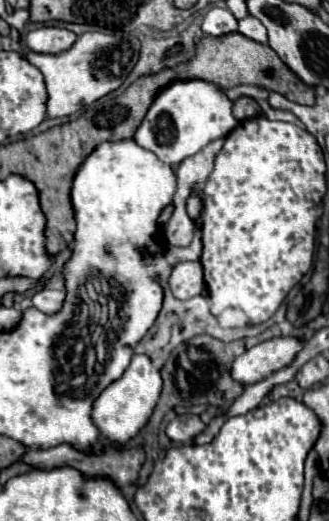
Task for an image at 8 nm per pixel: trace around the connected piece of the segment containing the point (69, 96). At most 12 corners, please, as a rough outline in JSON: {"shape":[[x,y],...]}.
{"shape":[[83,33],[67,51],[27,51],[47,117],[115,91],[139,39]]}

